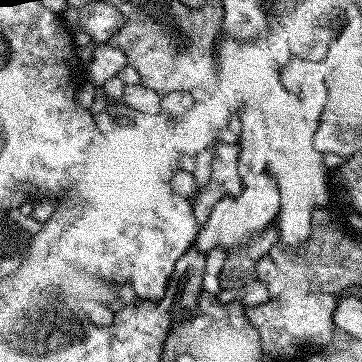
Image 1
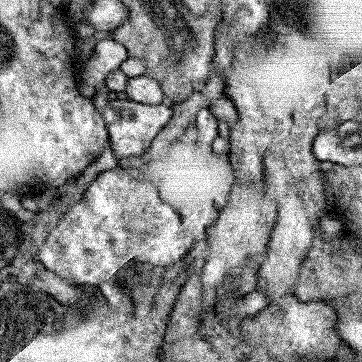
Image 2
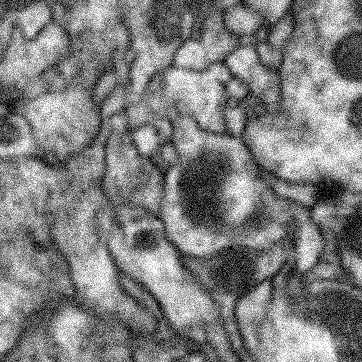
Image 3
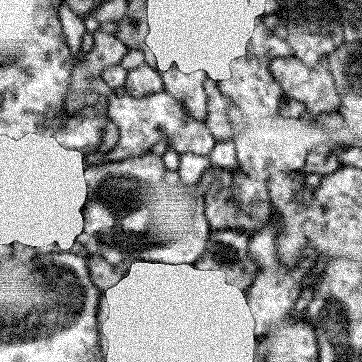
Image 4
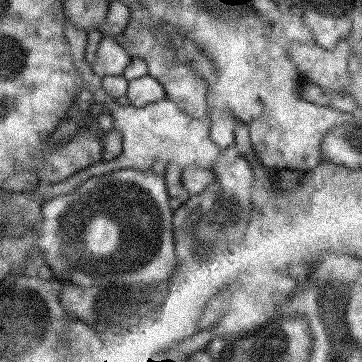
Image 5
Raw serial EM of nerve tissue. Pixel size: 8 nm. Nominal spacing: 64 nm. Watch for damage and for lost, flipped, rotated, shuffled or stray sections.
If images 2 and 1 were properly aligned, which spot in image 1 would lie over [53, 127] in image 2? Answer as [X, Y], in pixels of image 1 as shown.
[52, 135]

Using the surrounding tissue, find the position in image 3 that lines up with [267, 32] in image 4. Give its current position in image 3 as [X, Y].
[70, 5]

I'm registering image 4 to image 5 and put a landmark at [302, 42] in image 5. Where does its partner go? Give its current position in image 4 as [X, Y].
[288, 60]

